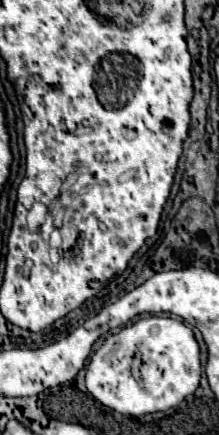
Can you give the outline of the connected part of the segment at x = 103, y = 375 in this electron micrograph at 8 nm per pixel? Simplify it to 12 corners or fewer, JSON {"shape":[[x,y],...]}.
{"shape":[[148,316],[94,352],[86,388],[144,416],[200,386],[200,346]]}

